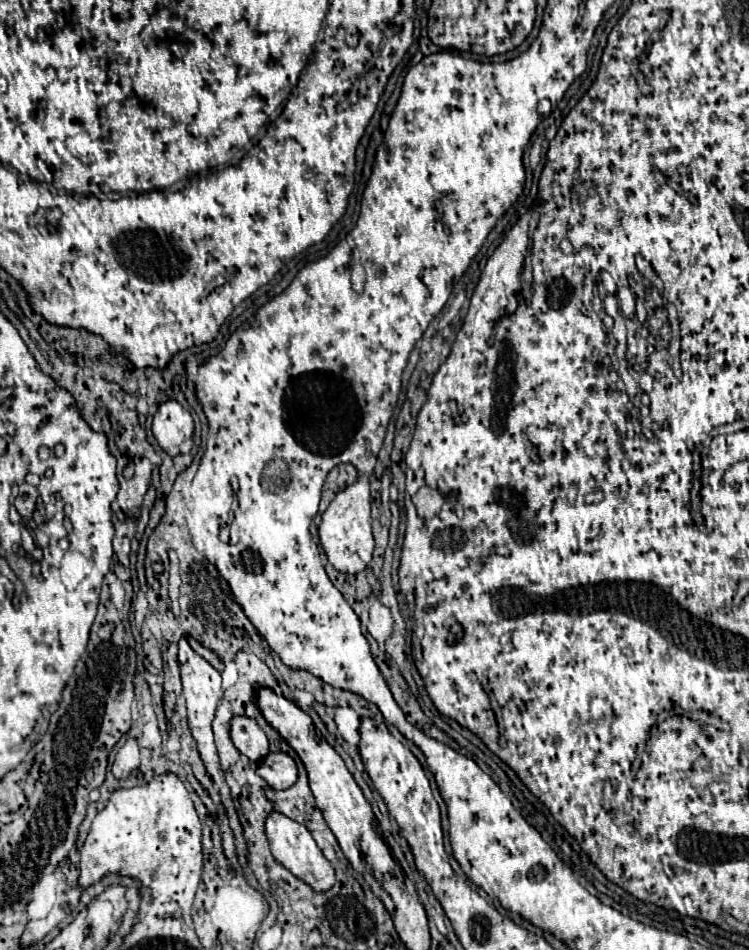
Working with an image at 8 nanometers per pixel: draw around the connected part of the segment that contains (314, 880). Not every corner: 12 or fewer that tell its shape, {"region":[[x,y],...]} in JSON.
{"region":[[271,812],[265,834],[273,858],[315,892],[335,872],[303,824]]}

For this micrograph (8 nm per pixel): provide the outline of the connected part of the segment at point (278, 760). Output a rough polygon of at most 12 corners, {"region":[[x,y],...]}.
{"region":[[269,752],[255,772],[273,788],[297,782],[295,760]]}

